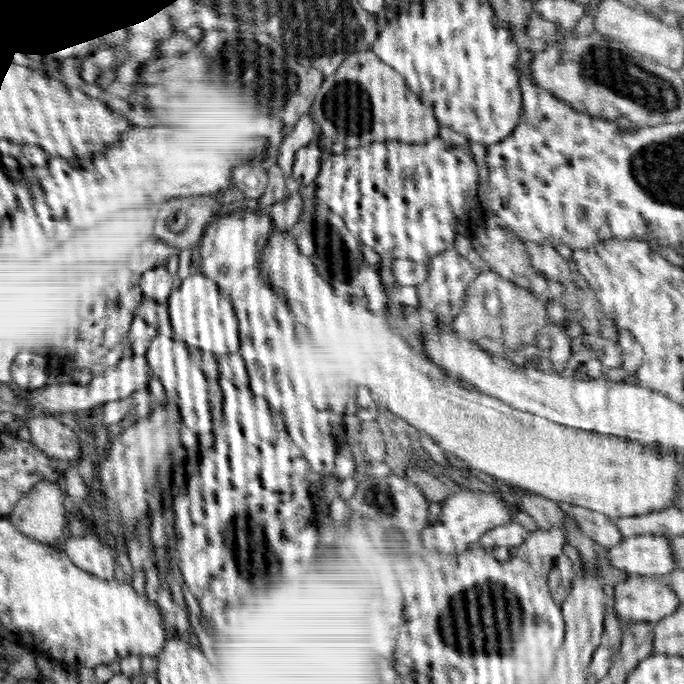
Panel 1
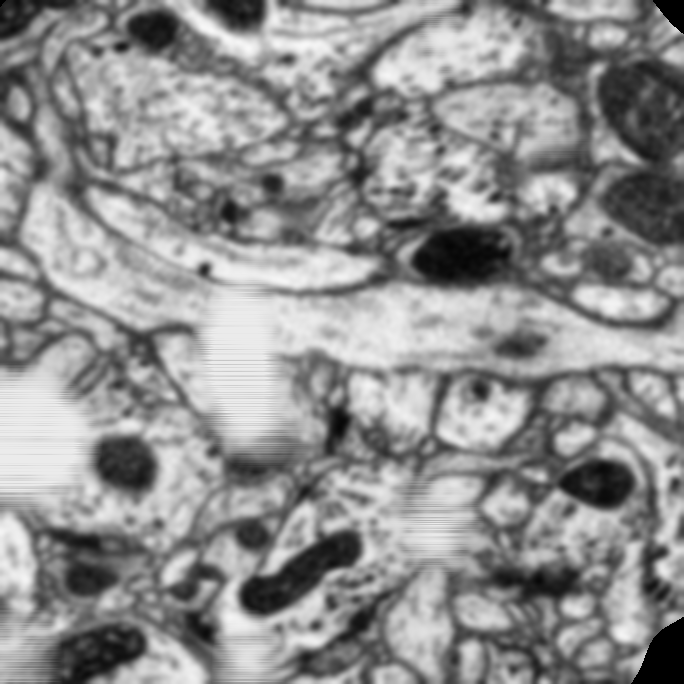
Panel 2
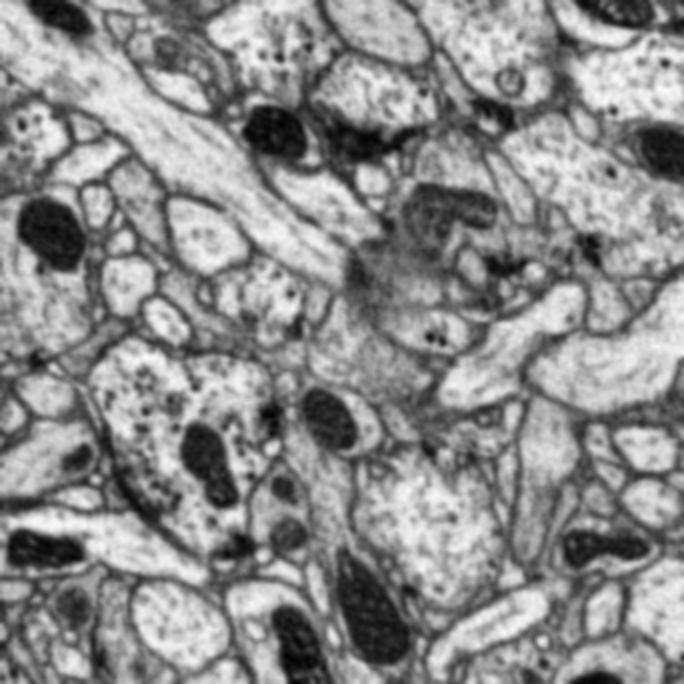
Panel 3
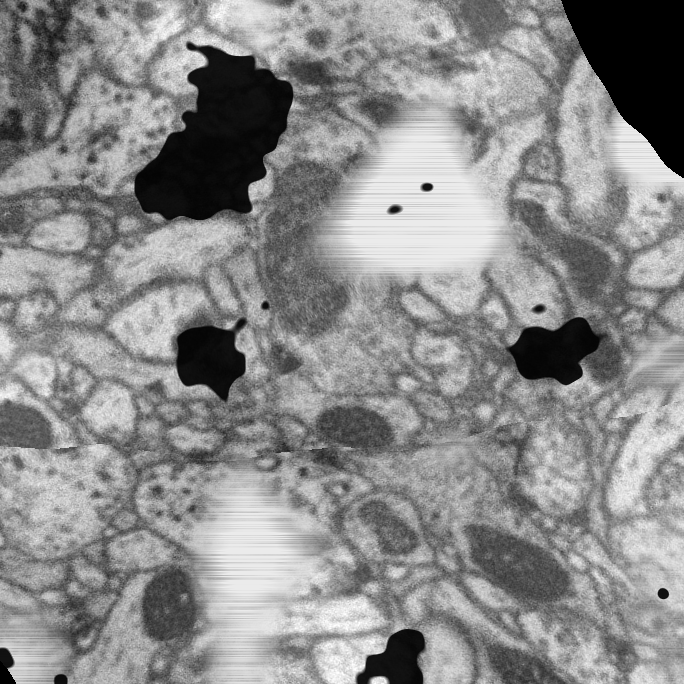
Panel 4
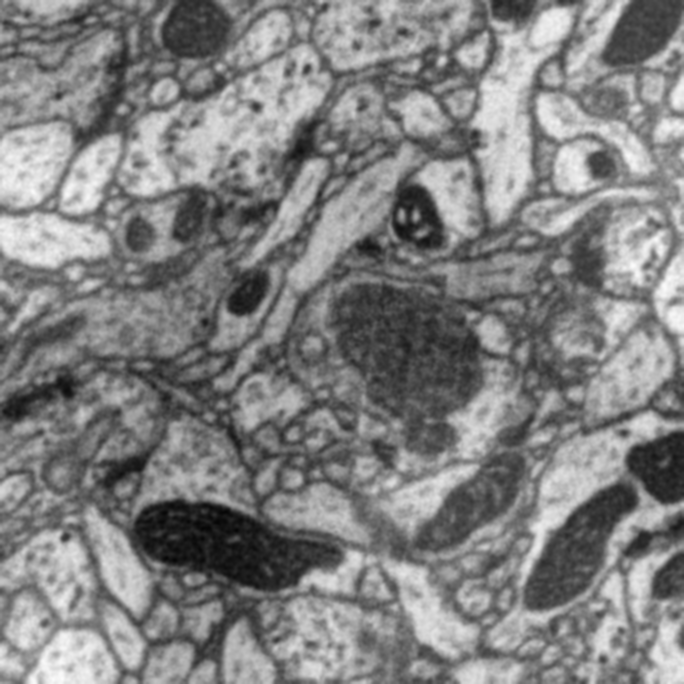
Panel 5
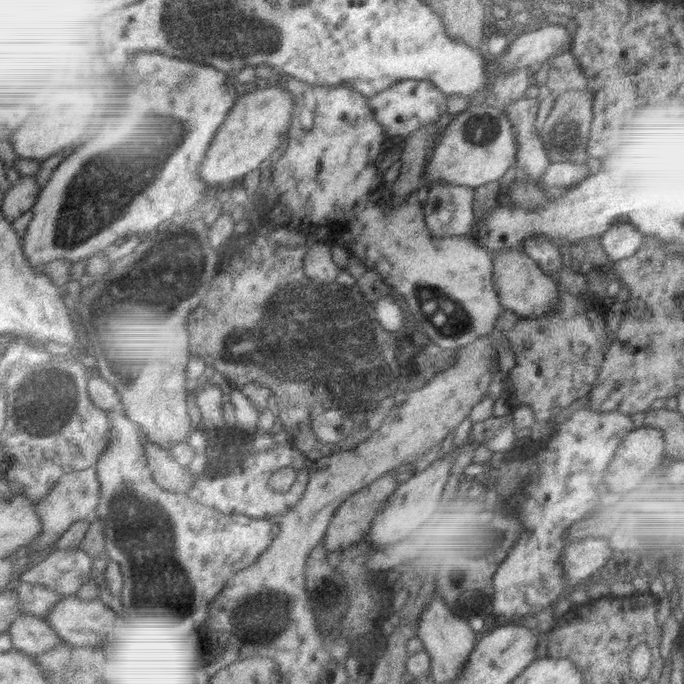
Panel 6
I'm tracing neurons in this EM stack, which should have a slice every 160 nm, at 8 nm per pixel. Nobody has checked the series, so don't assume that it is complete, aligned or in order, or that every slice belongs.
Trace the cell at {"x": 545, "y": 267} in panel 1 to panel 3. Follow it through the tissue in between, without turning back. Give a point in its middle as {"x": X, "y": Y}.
{"x": 520, "y": 200}

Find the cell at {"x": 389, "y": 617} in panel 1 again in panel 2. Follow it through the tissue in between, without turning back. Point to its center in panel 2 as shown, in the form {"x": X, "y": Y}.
{"x": 175, "y": 567}

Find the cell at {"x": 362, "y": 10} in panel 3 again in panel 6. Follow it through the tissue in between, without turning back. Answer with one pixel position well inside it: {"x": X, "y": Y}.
{"x": 251, "y": 133}

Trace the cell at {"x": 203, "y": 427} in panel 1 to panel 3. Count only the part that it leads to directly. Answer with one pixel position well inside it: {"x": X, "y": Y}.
{"x": 166, "y": 322}

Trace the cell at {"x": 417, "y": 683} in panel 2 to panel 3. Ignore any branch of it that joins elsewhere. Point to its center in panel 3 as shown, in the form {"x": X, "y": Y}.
{"x": 81, "y": 497}

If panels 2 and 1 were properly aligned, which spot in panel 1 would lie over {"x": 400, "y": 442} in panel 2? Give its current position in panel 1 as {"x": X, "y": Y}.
{"x": 269, "y": 389}

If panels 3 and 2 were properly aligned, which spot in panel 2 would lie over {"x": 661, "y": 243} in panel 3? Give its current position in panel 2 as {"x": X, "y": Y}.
{"x": 109, "y": 100}

